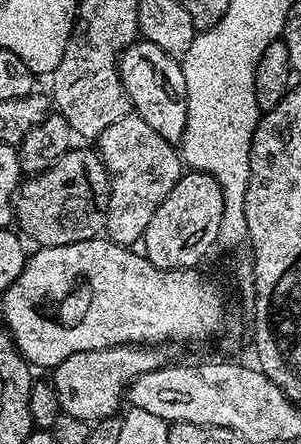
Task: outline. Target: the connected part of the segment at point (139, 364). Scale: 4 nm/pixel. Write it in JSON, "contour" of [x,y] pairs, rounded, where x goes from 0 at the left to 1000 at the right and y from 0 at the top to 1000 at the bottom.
{"contour":[[[432,775],[302,793],[249,793],[249,802],[223,802],[223,811],[169,833],[169,858],[189,876],[203,930],[299,955],[369,939],[389,921],[405,921],[429,867],[475,847],[475,838],[502,838],[542,822],[542,806],[522,788],[532,786],[508,775]]]}

